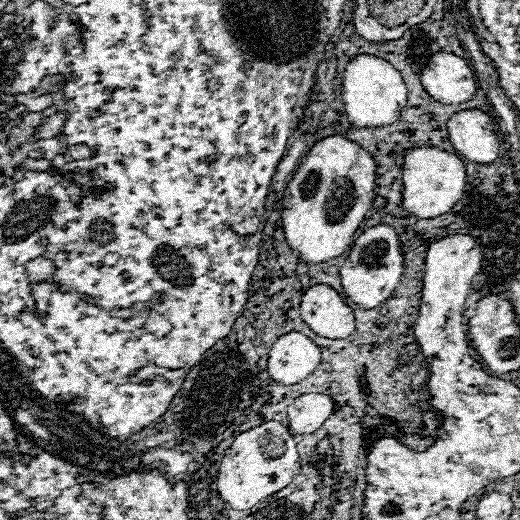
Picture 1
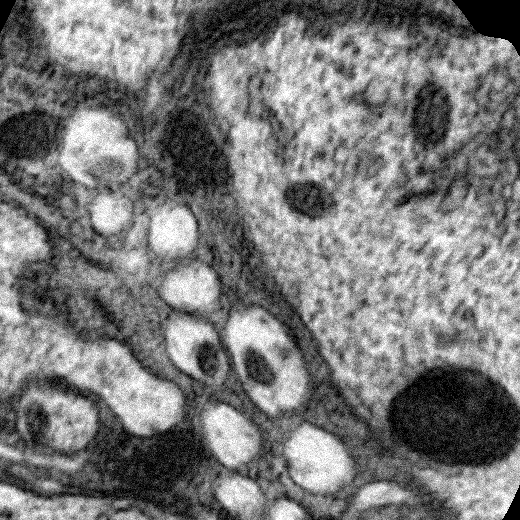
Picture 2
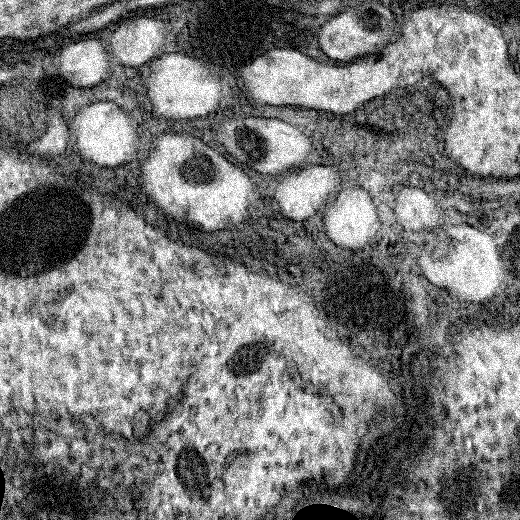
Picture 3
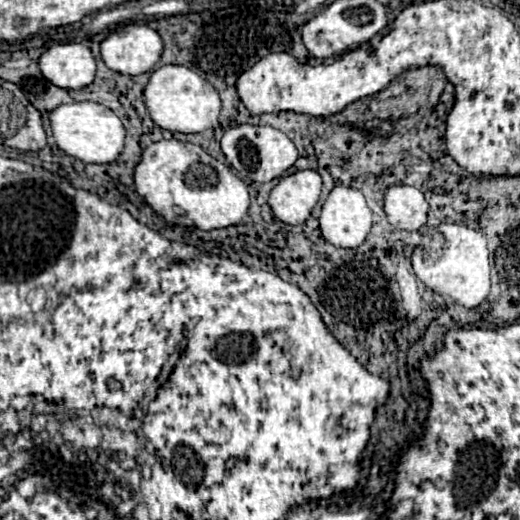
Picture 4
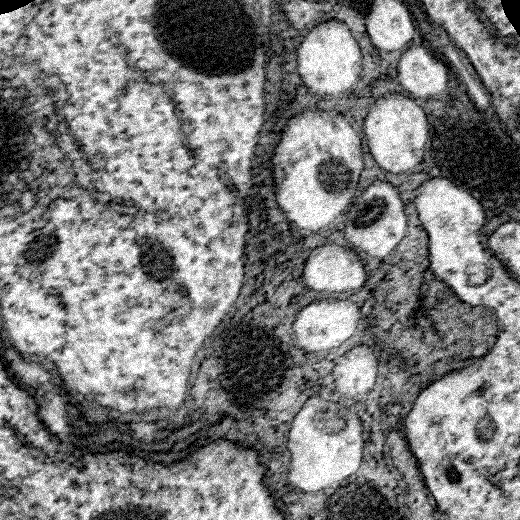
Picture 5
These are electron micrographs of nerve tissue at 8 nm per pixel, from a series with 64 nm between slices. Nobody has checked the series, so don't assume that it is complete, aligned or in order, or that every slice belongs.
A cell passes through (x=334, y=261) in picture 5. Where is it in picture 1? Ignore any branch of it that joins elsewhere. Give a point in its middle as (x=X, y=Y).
(x=324, y=310)

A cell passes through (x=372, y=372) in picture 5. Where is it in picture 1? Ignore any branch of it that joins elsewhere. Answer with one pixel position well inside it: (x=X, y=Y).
(x=307, y=412)

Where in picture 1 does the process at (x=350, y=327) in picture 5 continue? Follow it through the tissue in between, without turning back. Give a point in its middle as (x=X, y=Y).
(x=292, y=358)

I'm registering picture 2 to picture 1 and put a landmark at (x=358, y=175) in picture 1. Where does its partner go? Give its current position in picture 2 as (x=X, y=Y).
(x=263, y=391)

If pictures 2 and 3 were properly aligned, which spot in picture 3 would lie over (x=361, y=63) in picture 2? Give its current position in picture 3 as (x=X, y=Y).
(x=264, y=480)

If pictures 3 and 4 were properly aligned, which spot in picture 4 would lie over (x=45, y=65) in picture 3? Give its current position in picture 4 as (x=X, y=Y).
(x=32, y=65)

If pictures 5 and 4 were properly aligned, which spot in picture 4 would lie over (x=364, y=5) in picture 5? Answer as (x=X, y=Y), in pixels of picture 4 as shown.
(x=36, y=83)

